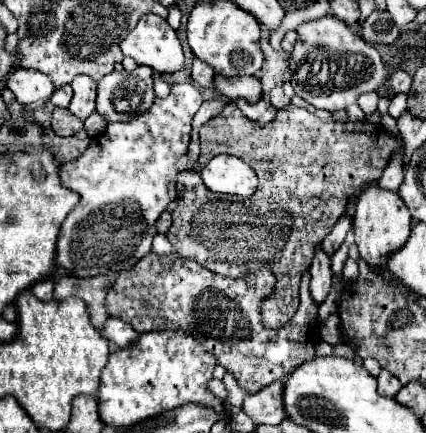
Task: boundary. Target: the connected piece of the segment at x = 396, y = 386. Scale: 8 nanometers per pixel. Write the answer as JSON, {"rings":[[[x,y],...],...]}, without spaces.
{"rings":[[[382,369],[376,379],[378,379],[378,393],[380,393],[380,395],[394,397],[394,395],[402,389],[402,383],[400,383],[390,371],[384,371],[384,369]]]}

